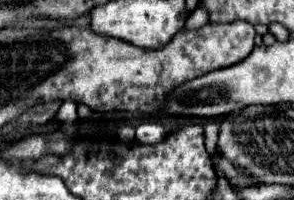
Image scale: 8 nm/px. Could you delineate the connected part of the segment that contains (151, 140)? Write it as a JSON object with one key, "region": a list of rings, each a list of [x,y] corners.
{"region":[[[142,123],[136,127],[136,143],[154,145],[154,143],[160,143],[164,137],[166,137],[166,131],[158,123]]]}

